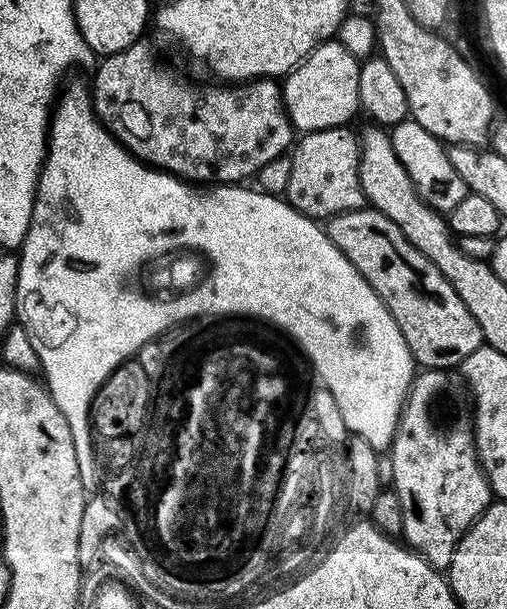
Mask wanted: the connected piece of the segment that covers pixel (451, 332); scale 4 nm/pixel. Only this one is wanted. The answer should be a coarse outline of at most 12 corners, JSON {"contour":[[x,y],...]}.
{"contour":[[373,209],[326,236],[386,302],[415,364],[454,369],[480,325]]}

